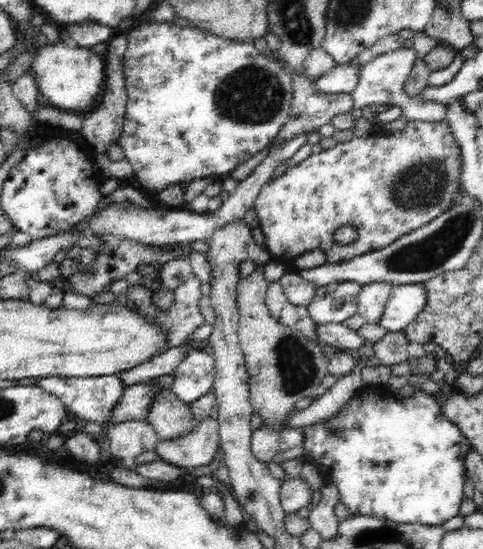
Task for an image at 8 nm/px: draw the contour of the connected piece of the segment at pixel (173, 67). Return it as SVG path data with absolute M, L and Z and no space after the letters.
M141 22L127 34L127 41L129 46L125 52L123 68L125 68L124 76L128 99L119 145L125 151L125 159L131 163L133 168L132 183L142 186L146 192L161 192L167 186L180 183L186 185L197 178L209 178L210 176L210 178L220 179L221 176L233 172L239 164L243 164L273 143L285 121L289 118L293 95L291 70L279 59L273 61L273 59L261 55L253 43L231 41L196 27L183 28L183 26L171 22Z

